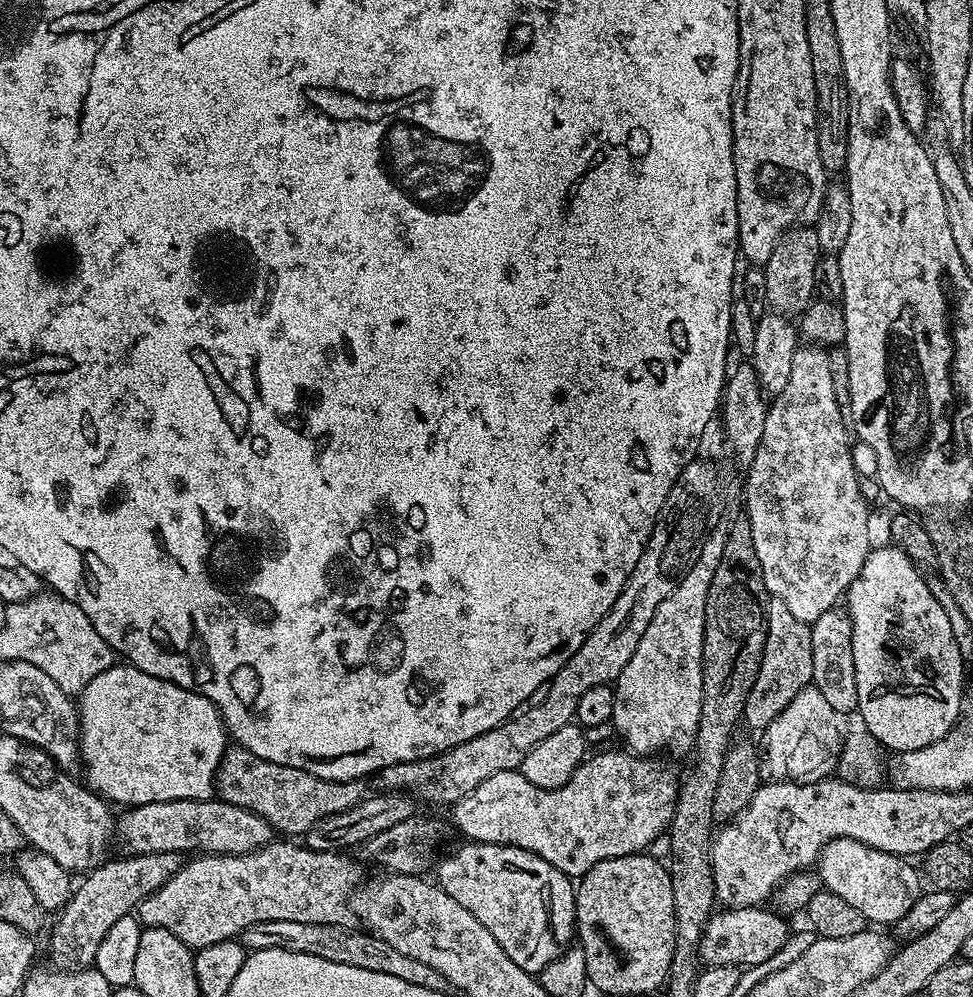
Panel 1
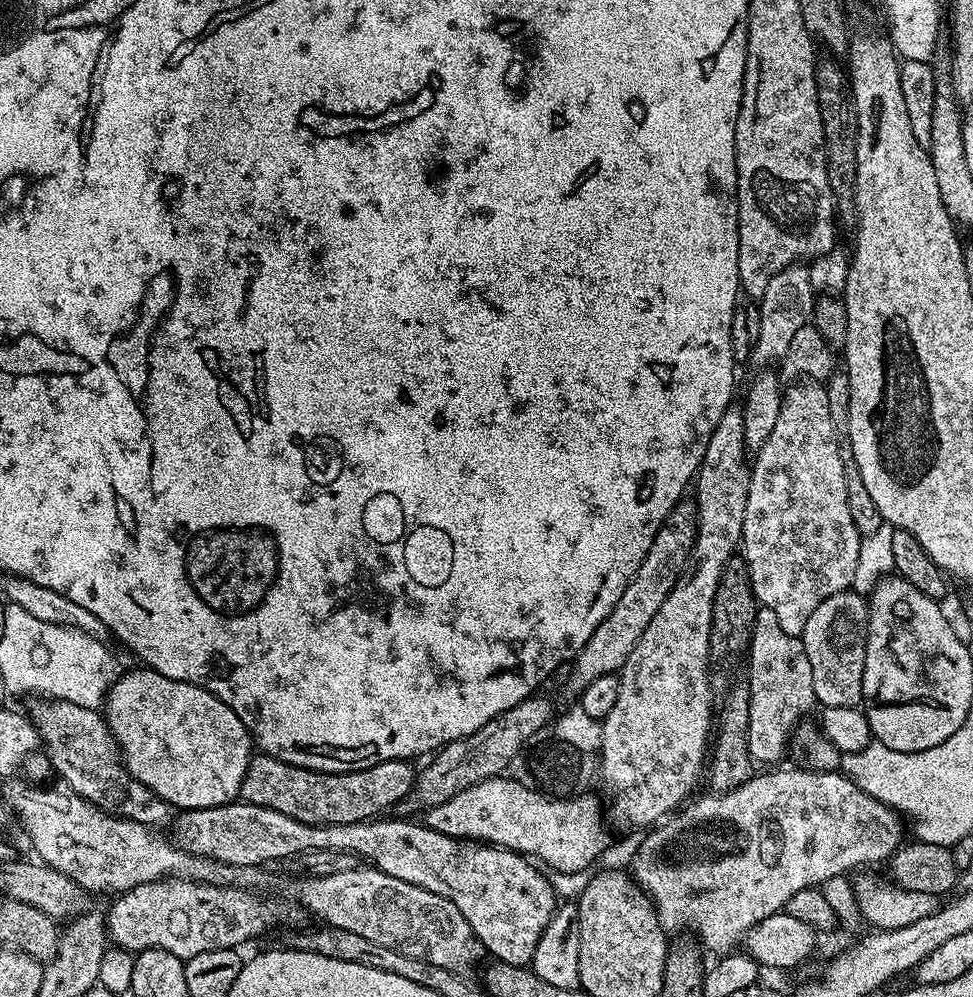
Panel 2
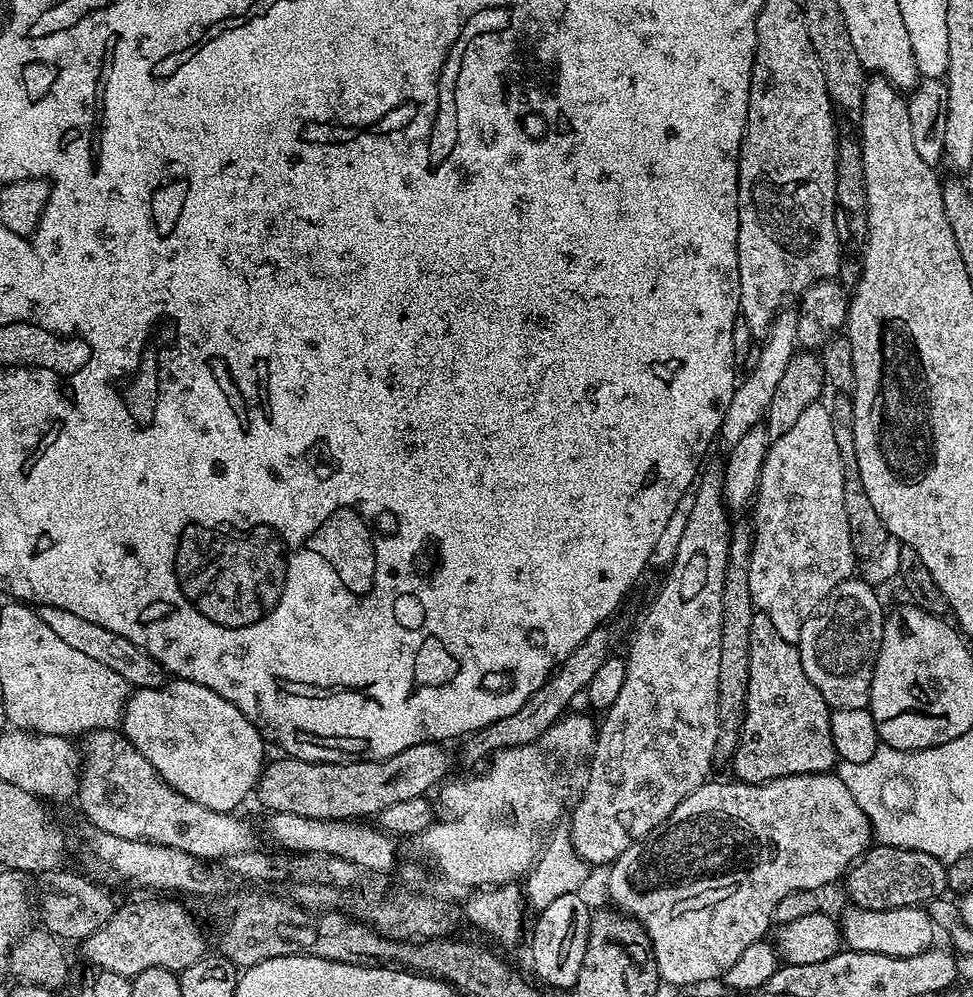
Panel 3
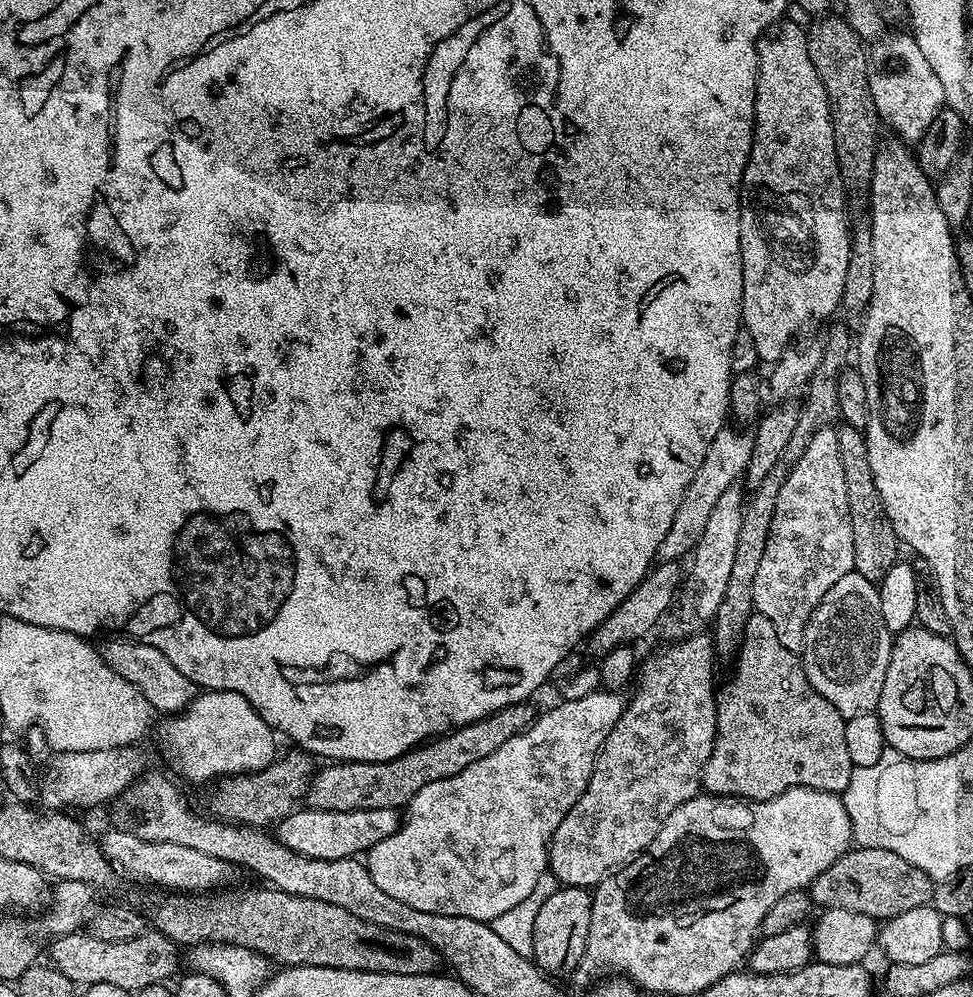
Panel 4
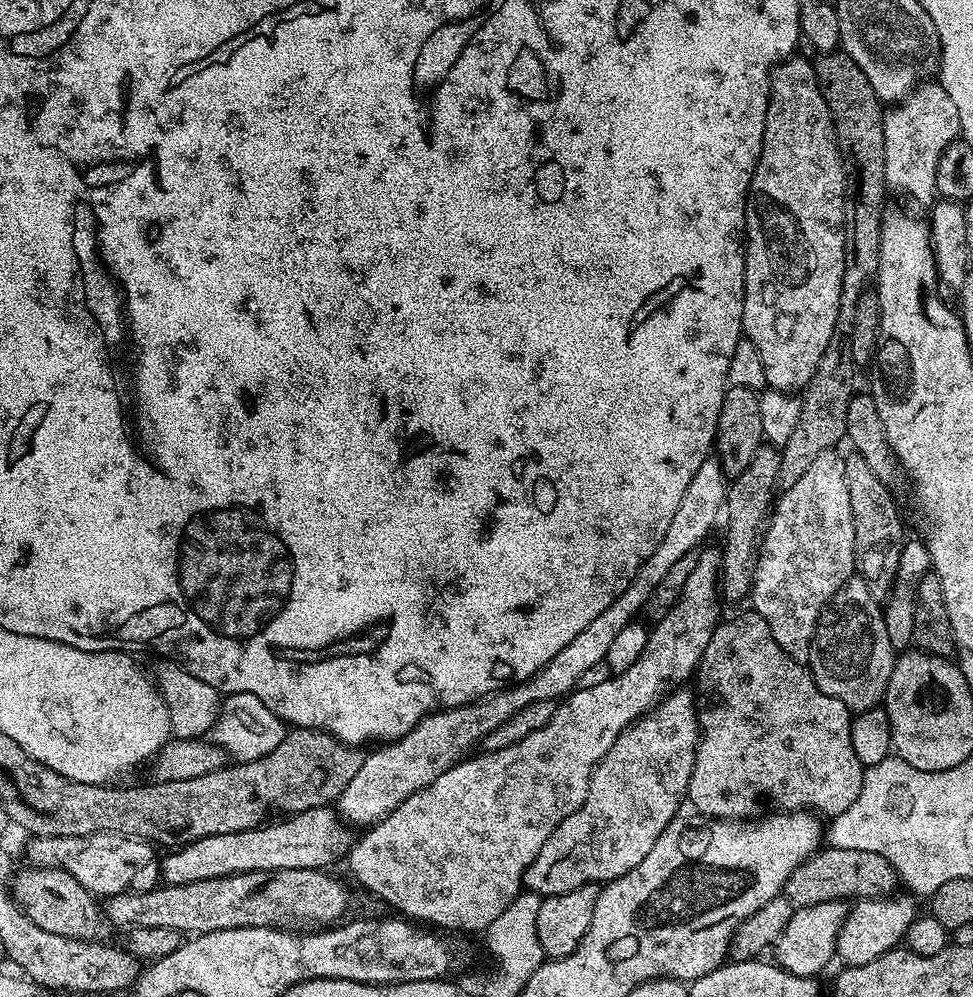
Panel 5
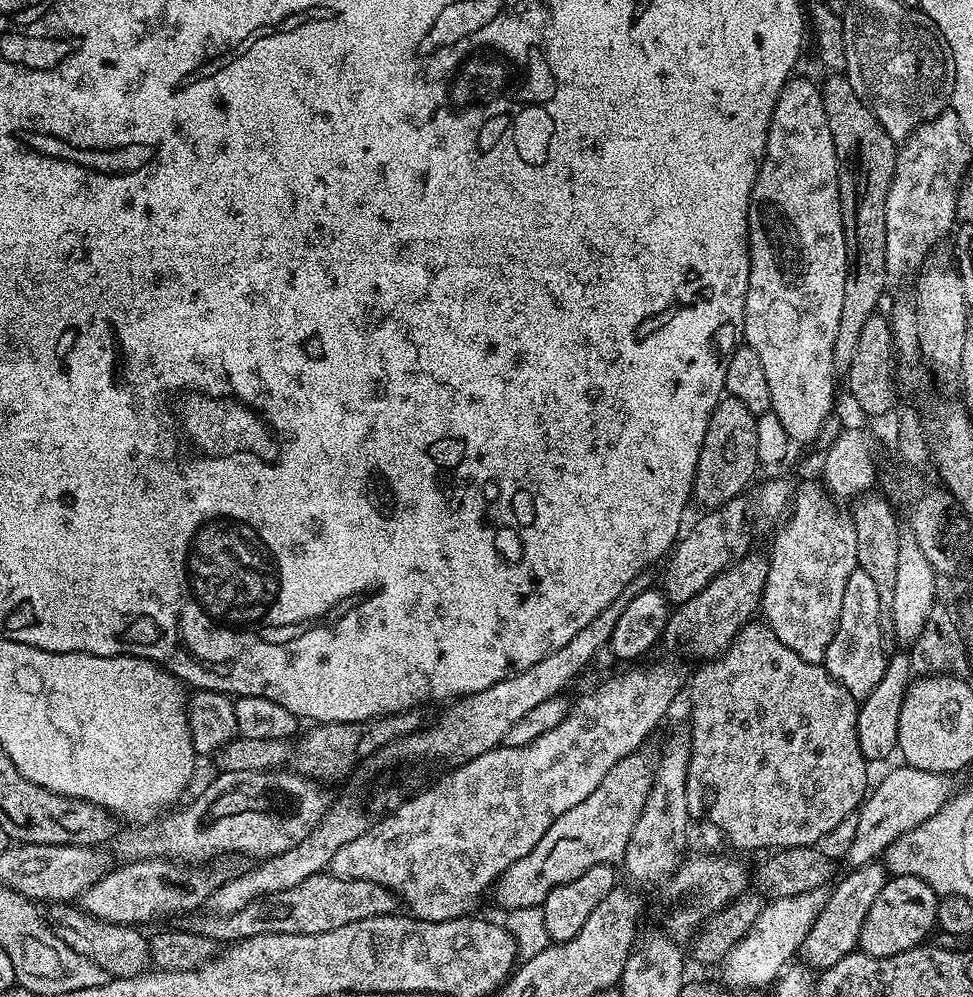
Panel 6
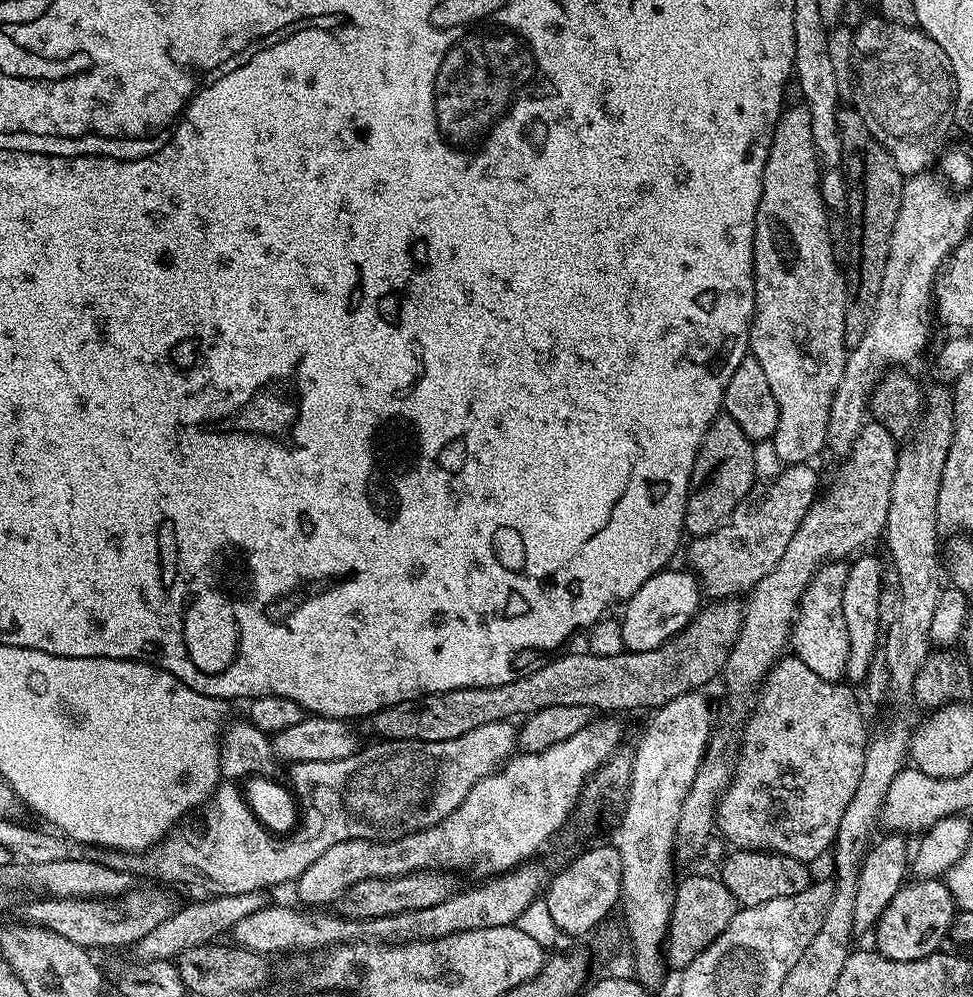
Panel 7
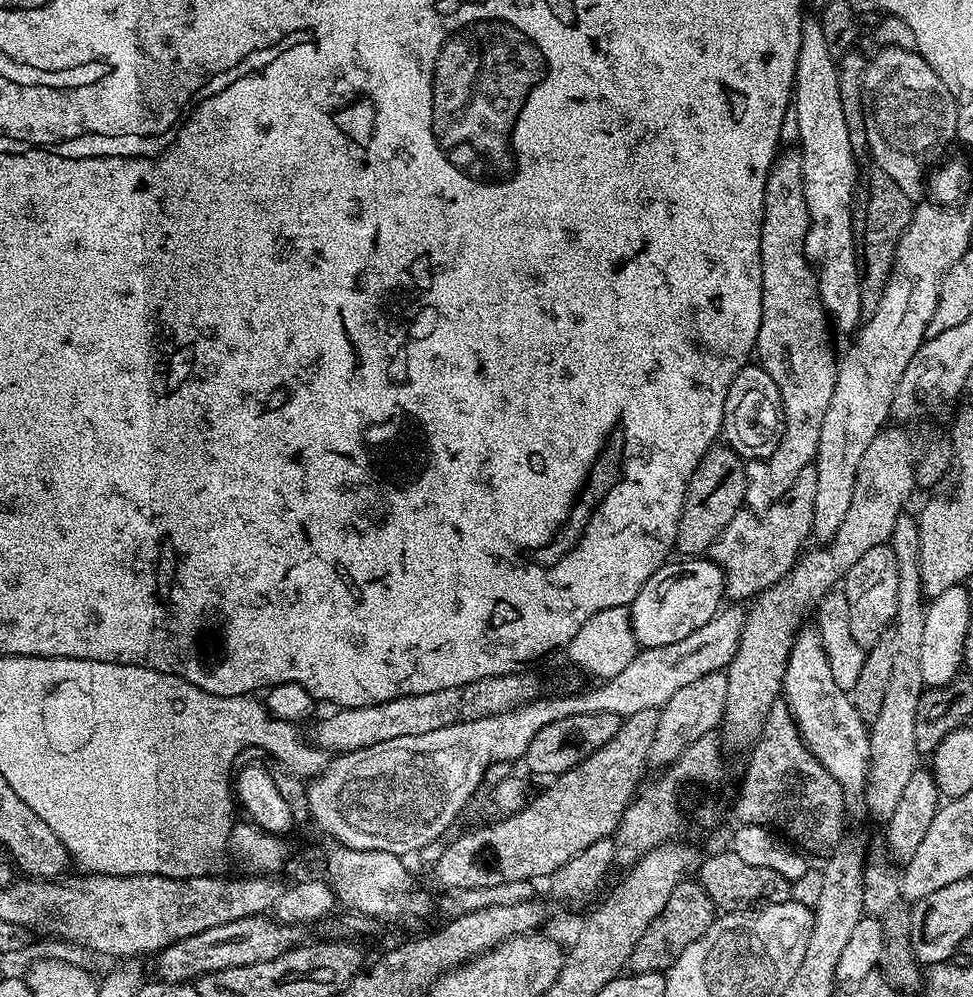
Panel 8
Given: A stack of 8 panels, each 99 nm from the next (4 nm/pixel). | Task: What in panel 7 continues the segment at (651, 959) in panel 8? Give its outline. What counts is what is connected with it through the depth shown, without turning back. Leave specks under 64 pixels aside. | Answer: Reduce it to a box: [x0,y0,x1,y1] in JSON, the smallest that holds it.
[666,875,738,970]

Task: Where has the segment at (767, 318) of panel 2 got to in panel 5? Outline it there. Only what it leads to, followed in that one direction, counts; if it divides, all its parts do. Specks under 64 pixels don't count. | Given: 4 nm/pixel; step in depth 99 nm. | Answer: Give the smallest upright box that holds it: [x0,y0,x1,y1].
[338,458,729,826]

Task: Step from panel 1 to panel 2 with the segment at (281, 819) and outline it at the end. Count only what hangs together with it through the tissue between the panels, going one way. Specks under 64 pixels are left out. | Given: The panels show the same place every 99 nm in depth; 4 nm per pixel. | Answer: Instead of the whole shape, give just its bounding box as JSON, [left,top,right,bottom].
[239,755,417,824]

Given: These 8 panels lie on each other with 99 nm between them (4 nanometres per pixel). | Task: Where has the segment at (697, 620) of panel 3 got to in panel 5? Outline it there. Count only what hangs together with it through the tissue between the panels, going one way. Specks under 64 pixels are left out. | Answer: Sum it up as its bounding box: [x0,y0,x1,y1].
[524,686,700,897]

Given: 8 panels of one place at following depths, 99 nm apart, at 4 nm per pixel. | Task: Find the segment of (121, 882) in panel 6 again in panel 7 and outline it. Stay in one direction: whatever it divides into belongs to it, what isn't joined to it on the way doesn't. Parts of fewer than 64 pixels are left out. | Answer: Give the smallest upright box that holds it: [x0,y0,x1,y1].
[19,886,178,950]

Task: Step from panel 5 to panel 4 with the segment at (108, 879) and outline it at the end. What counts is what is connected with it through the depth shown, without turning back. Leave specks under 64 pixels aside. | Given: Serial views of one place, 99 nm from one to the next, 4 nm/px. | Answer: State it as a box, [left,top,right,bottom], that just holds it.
[100,830,240,894]

